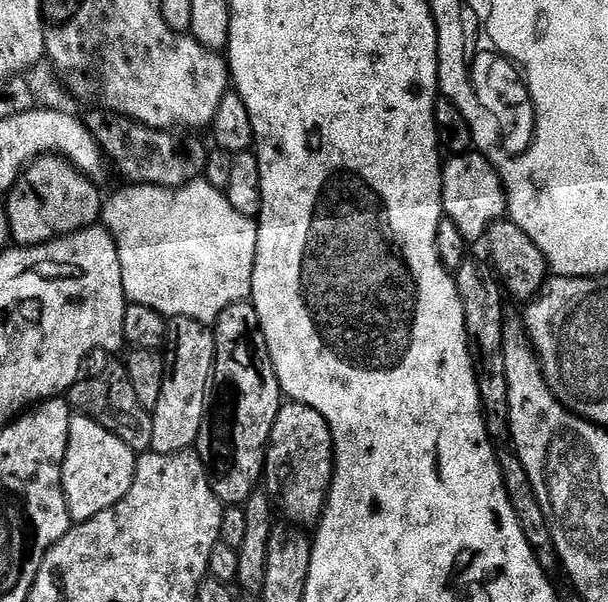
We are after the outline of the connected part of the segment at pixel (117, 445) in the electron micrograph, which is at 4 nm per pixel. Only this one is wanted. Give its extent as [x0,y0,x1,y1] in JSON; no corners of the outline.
[62,416,135,522]

